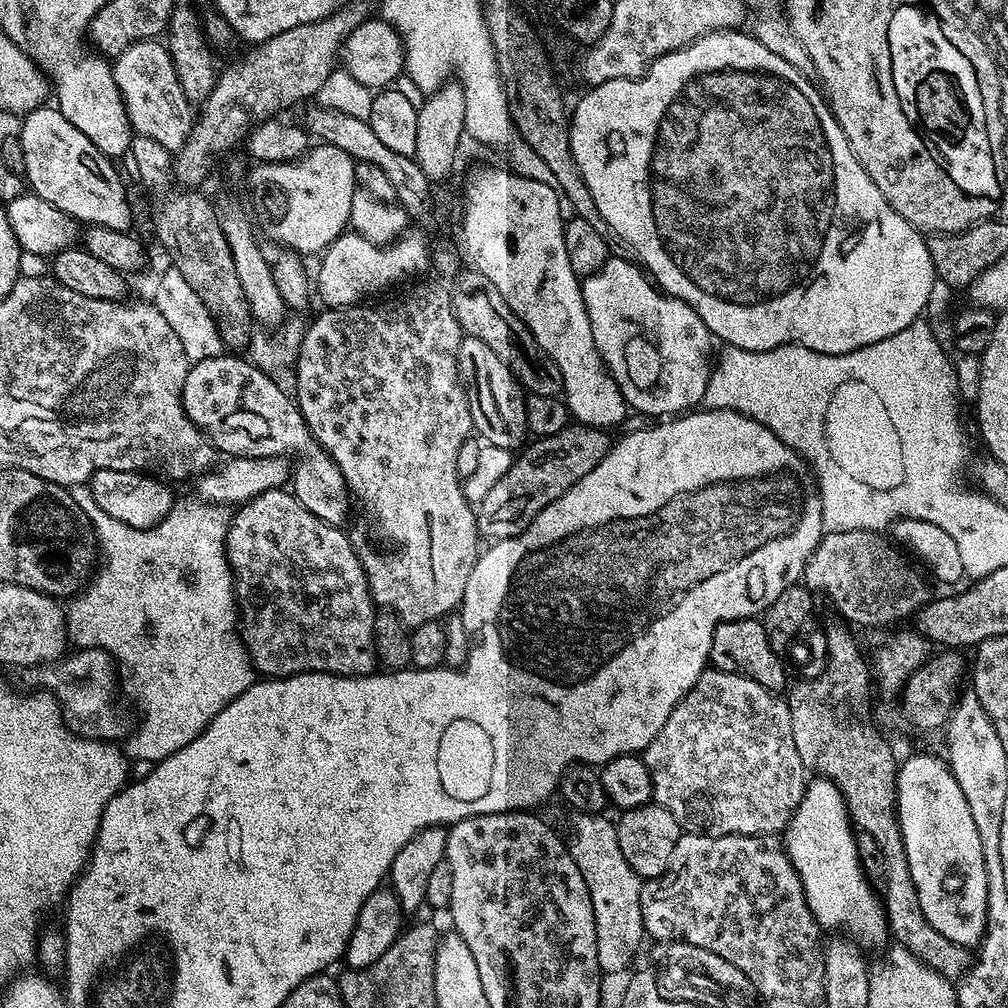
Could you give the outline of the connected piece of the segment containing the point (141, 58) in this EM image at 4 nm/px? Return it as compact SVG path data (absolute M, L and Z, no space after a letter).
M159 39L131 44L122 50L120 56L115 57L112 73L120 97L124 100L124 109L133 133L154 138L154 142L162 142L168 152L176 153L192 132L194 108L184 97L167 47Z

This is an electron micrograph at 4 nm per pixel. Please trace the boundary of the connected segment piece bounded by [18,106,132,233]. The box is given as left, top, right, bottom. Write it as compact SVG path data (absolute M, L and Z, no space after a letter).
M55 106L38 107L27 113L23 120L18 135L24 155L22 172L28 175L28 184L32 187L29 189L77 222L85 220L84 224L88 226L104 225L127 233L132 212L128 209L124 184L112 165L115 163L103 156Z

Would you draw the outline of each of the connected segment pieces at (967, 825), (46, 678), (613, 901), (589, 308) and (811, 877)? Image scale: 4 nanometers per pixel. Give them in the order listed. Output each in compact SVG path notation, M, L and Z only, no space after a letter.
M912 756L899 765L896 774L896 815L900 818L900 830L906 858L910 862L910 874L914 878L916 893L922 906L922 914L950 942L972 950L984 939L986 926L986 866L982 858L982 842L978 842L978 829L970 818L970 806L962 798L962 786L952 777L952 770L943 759L936 756Z
M84 648L75 654L77 656L68 654L51 664L37 667L37 682L44 687L41 689L54 697L69 732L85 740L123 741L126 736L124 720L119 710L112 705L112 695L118 692L118 672L112 657L100 648Z
M577 813L572 824L568 849L578 866L595 918L596 962L601 973L618 974L633 960L642 938L644 920L641 918L641 877L630 870L618 848L615 823L595 813Z
M609 258L599 270L583 281L582 291L586 314L590 318L590 330L594 334L596 349L600 351L600 357L604 359L604 364L608 367L608 373L612 375L614 382L620 388L620 392L624 396L624 402L628 405L629 409L636 411L637 408L638 411L645 412L648 416L656 416L652 418L672 418L677 414L683 413L685 410L695 409L703 401L705 388L708 385L710 357L713 355L712 344L714 345L714 337L709 332L708 327L702 322L702 318L698 318L698 314L690 305L665 294L635 263L632 264L627 264L624 260Z
M812 778L807 781L804 797L782 833L782 843L784 851L788 853L792 869L800 879L808 909L816 917L816 922L821 929L841 928L842 931L848 932L844 934L852 942L873 940L876 944L887 945L889 943L888 918L884 915L881 897L877 893L876 896L872 893L873 885L865 876L863 866L860 864L859 854L856 852L854 825L848 818L848 808L844 804L840 791L828 780Z

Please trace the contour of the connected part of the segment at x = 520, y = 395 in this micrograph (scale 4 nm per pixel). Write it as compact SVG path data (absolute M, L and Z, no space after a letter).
M464 336L456 351L456 373L464 386L475 435L485 445L519 449L528 432L524 410L526 396L506 364L494 354L494 350L490 350L490 346L478 342L478 338L473 336Z

